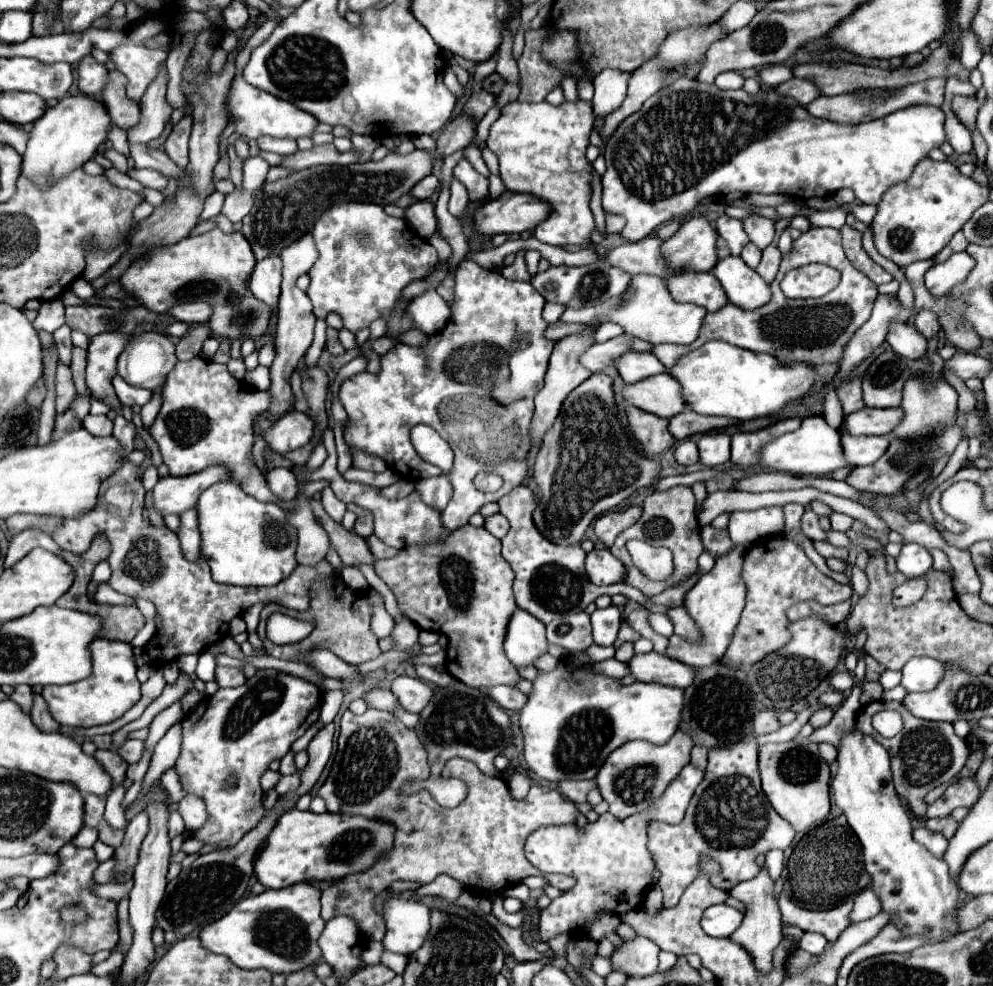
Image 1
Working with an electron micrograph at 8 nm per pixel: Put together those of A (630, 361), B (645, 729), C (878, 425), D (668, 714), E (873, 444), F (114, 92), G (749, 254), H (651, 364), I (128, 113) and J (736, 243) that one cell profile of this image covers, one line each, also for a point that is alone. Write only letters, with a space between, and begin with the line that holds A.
A H
B D
C
E
F I
G
J

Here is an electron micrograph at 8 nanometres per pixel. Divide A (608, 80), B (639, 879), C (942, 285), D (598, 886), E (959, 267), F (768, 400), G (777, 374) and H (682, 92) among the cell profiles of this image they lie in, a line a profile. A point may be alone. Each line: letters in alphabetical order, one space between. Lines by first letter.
A
B D
C E
F G
H

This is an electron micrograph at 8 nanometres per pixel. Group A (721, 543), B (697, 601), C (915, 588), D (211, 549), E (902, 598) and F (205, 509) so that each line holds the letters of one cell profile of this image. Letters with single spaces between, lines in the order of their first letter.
A
B
C E
D F

